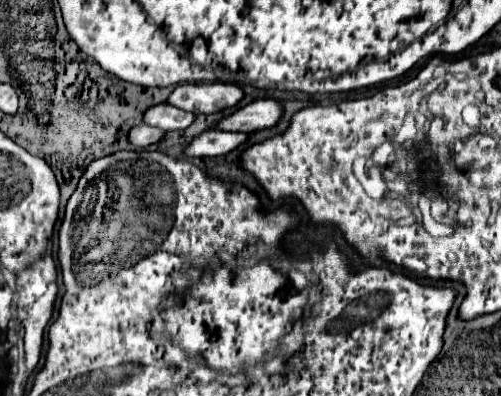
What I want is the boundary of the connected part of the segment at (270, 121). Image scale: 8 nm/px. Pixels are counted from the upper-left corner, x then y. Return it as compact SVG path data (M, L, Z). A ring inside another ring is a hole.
M256 99L240 109L236 109L232 115L222 117L212 125L212 129L218 131L236 131L236 133L250 133L256 129L268 129L278 123L282 115L280 103L274 99Z

